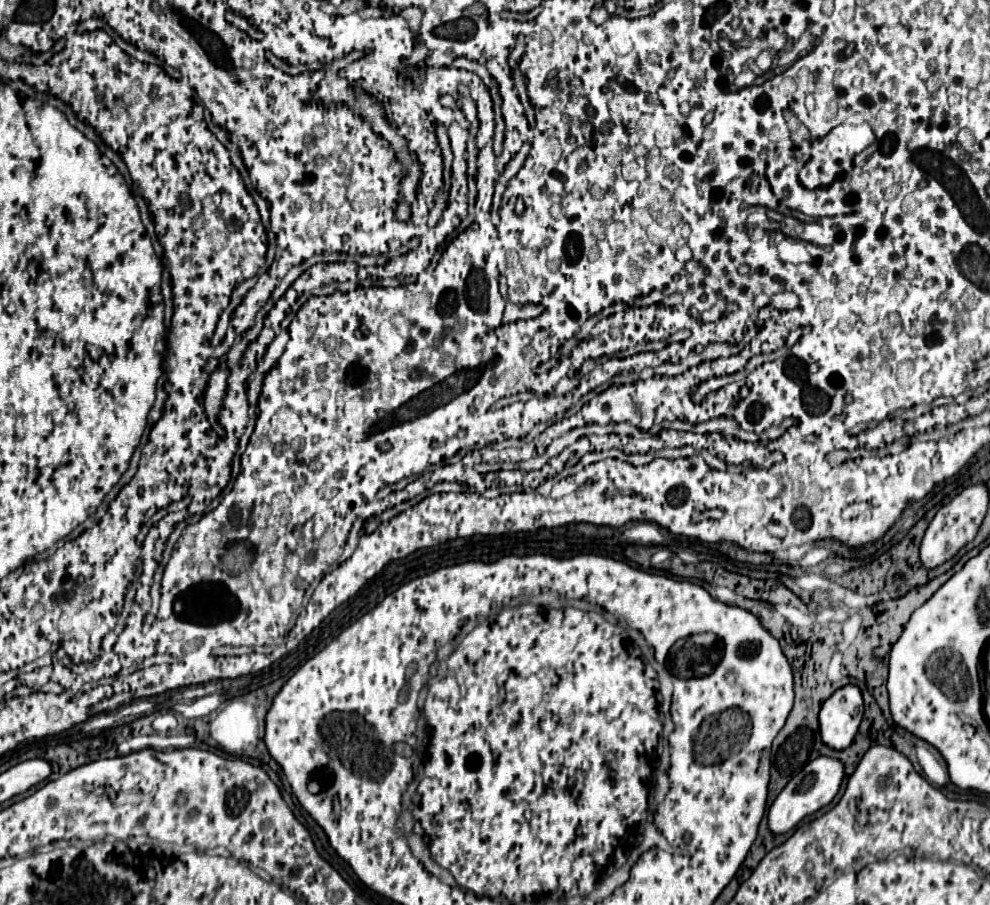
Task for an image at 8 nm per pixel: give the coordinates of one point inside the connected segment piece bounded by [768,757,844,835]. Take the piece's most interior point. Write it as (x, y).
(814, 787)

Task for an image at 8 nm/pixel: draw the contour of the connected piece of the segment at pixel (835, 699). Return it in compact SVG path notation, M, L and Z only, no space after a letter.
M856 685L838 689L820 709L820 737L830 749L842 751L850 747L862 721L862 693Z

